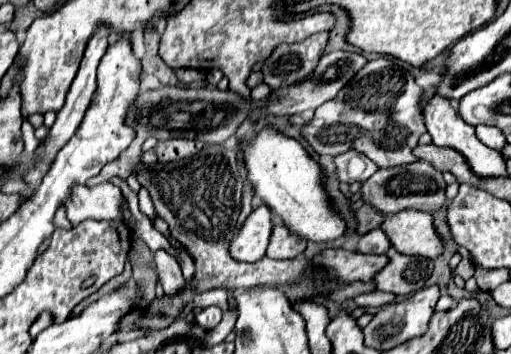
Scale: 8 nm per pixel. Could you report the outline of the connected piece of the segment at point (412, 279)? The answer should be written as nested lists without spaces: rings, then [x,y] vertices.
[[[394,247],[386,253],[390,257],[388,265],[374,277],[378,291],[390,291],[398,295],[410,295],[424,287],[432,275],[434,263],[426,257],[400,255]]]

